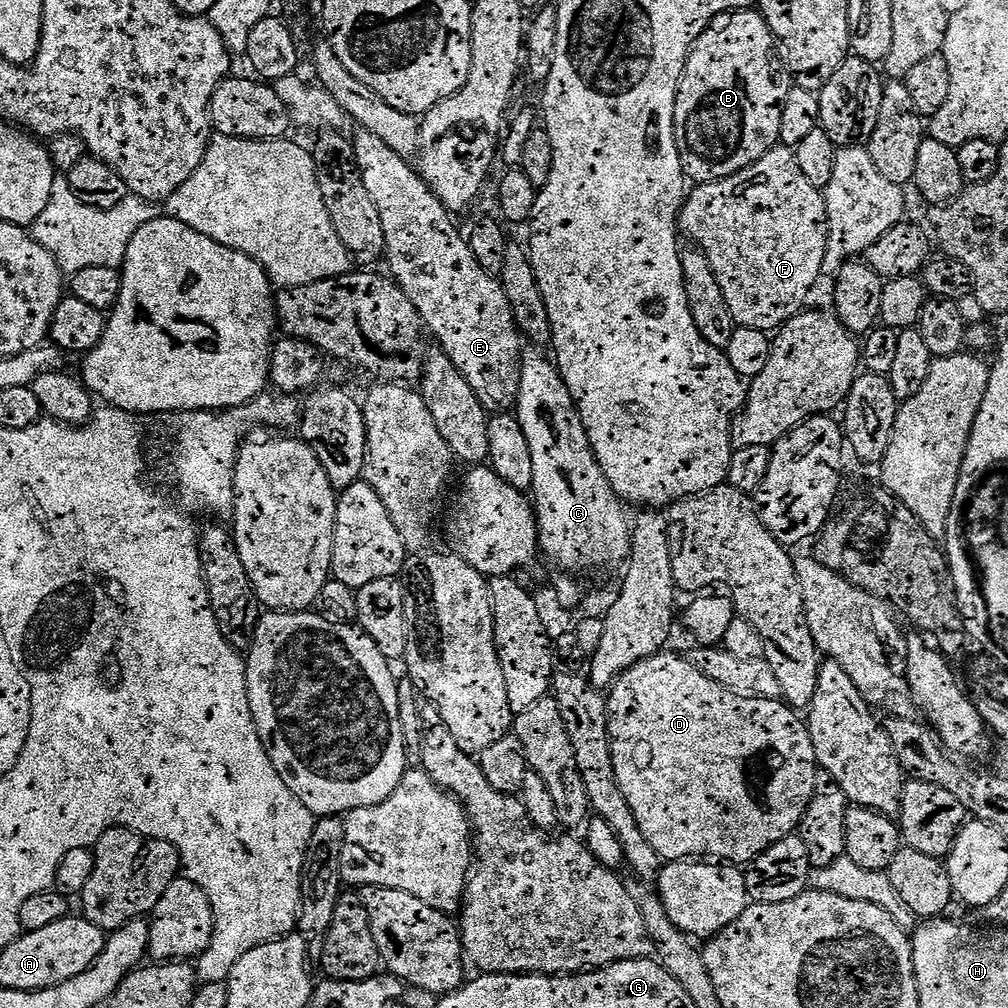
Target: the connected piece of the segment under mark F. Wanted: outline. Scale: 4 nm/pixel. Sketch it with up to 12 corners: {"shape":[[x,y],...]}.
{"shape":[[791,147],[696,184],[678,228],[733,325],[805,311],[828,238]]}

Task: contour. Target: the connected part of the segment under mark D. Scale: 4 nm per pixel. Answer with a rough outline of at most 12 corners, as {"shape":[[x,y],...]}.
{"shape":[[669,650],[606,696],[645,842],[744,866],[801,827],[808,725]]}

